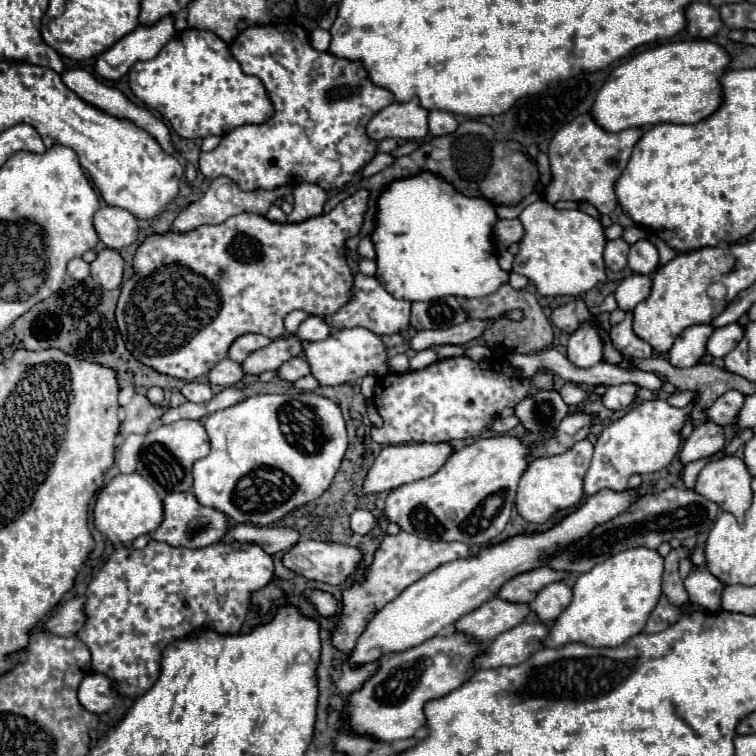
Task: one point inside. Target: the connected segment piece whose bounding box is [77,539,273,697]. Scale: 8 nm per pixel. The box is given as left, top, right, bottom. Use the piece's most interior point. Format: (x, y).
(141, 600)

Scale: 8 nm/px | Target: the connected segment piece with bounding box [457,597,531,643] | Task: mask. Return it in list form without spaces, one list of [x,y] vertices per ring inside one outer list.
[[[493,597],[479,609],[463,615],[457,621],[461,633],[469,633],[483,643],[493,641],[497,635],[513,629],[531,613],[529,603],[511,603],[499,597]]]

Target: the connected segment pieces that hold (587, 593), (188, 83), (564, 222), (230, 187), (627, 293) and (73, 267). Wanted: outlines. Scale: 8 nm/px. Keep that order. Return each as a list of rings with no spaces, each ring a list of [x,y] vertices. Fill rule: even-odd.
[[[637,547],[621,551],[595,565],[589,573],[579,575],[573,587],[571,605],[557,617],[545,639],[545,647],[567,643],[585,643],[589,647],[617,647],[629,637],[641,633],[649,613],[661,599],[663,557],[655,549]]]
[[[185,29],[179,31],[153,59],[137,61],[128,73],[128,83],[133,95],[139,97],[147,107],[155,109],[165,117],[173,131],[183,139],[203,139],[207,135],[223,137],[225,133],[233,131],[241,125],[257,125],[265,123],[273,117],[275,109],[261,79],[245,75],[239,63],[231,57],[229,45],[221,41],[215,33],[199,31],[199,29]]]
[[[539,199],[521,211],[519,221],[525,227],[525,237],[521,239],[521,249],[515,255],[513,271],[535,283],[541,295],[577,297],[605,281],[603,249],[607,239],[605,227],[599,219],[593,219],[579,209],[557,211],[545,199]]]
[[[219,177],[219,179],[211,181],[207,193],[199,201],[191,203],[185,211],[181,211],[177,215],[177,219],[171,225],[171,231],[189,231],[189,229],[195,229],[197,225],[215,225],[215,223],[221,223],[221,221],[237,215],[237,213],[245,213],[245,211],[251,211],[251,213],[257,213],[257,215],[265,215],[267,209],[271,207],[271,203],[275,203],[279,199],[285,199],[289,193],[291,193],[289,187],[279,187],[279,189],[273,189],[273,191],[259,189],[259,191],[245,193],[233,181],[229,181],[227,177]]]
[[[631,275],[623,279],[615,291],[615,299],[619,309],[633,311],[641,301],[645,301],[651,293],[651,277],[649,275]]]
[[[71,259],[67,263],[67,275],[77,281],[83,281],[89,275],[89,263],[85,263],[83,259]]]

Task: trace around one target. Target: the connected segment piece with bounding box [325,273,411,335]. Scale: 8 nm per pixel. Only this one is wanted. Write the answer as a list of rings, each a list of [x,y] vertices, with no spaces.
[[[357,273],[355,281],[353,281],[353,299],[345,307],[341,307],[337,313],[327,315],[325,321],[333,329],[365,327],[365,329],[373,331],[375,335],[393,335],[393,333],[399,333],[409,327],[409,309],[411,309],[411,303],[389,295],[385,291],[385,287],[377,281],[377,277],[367,277],[367,275]]]

